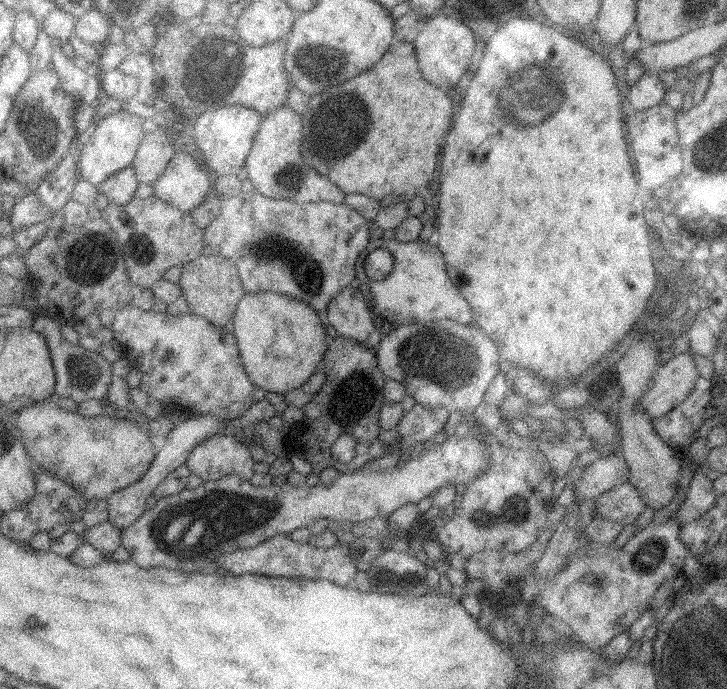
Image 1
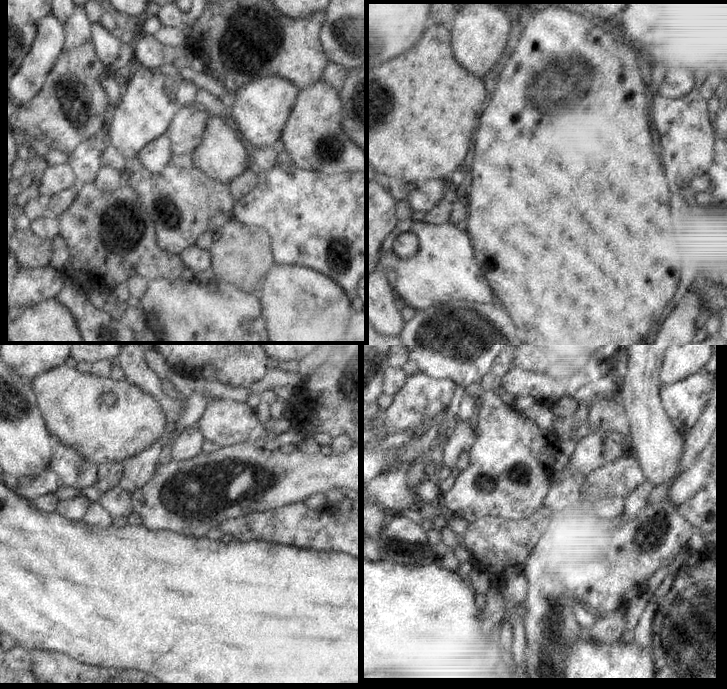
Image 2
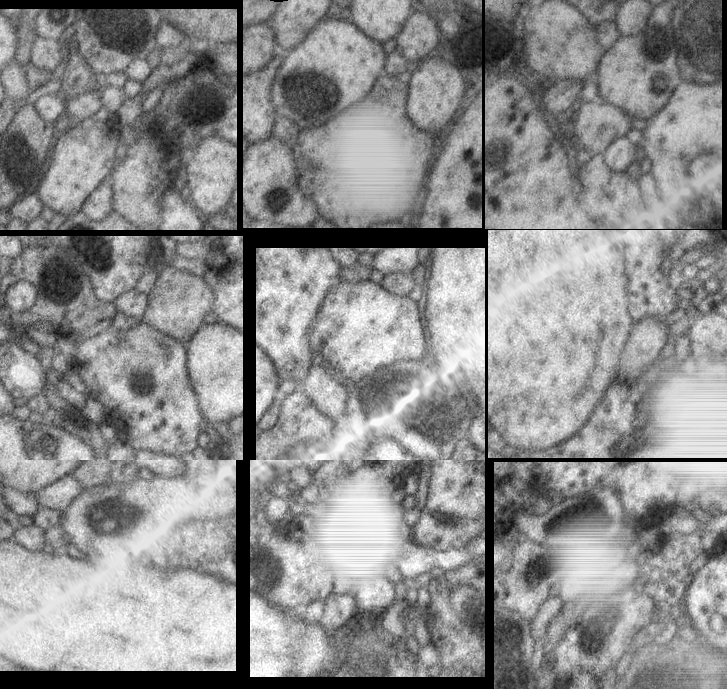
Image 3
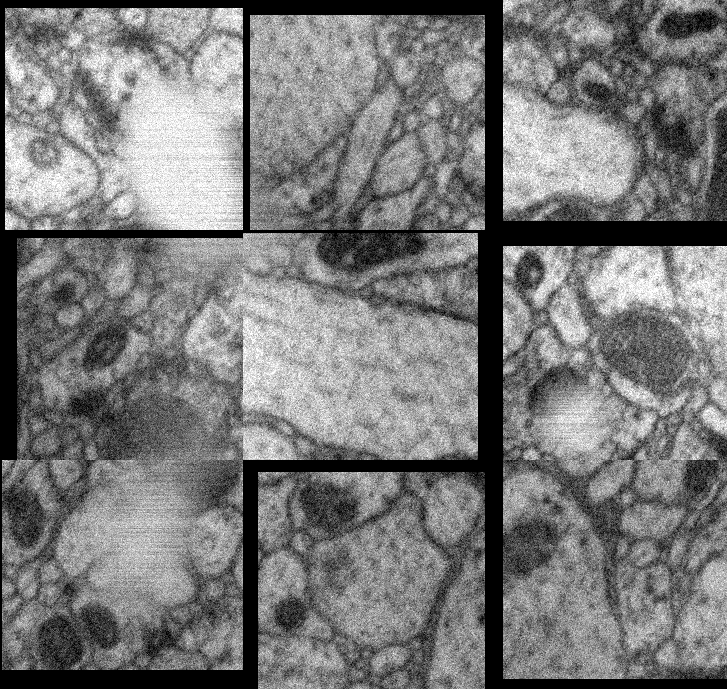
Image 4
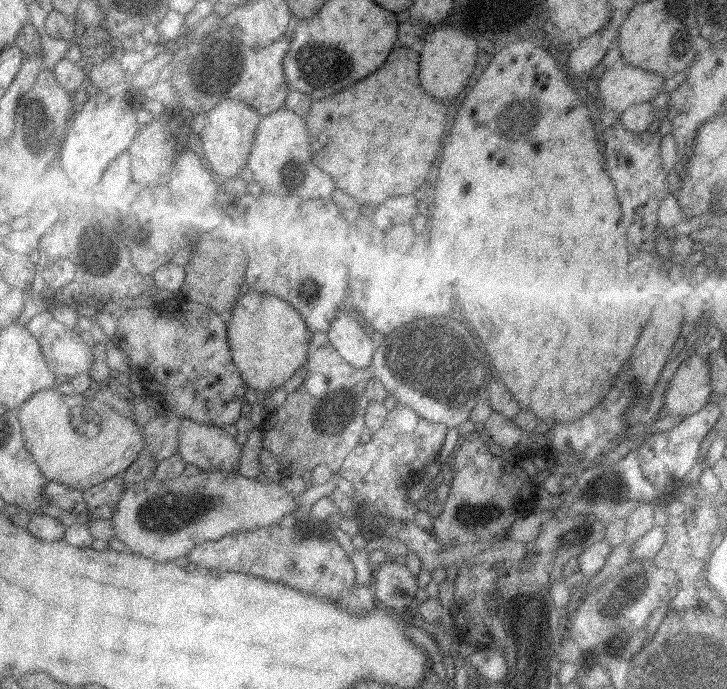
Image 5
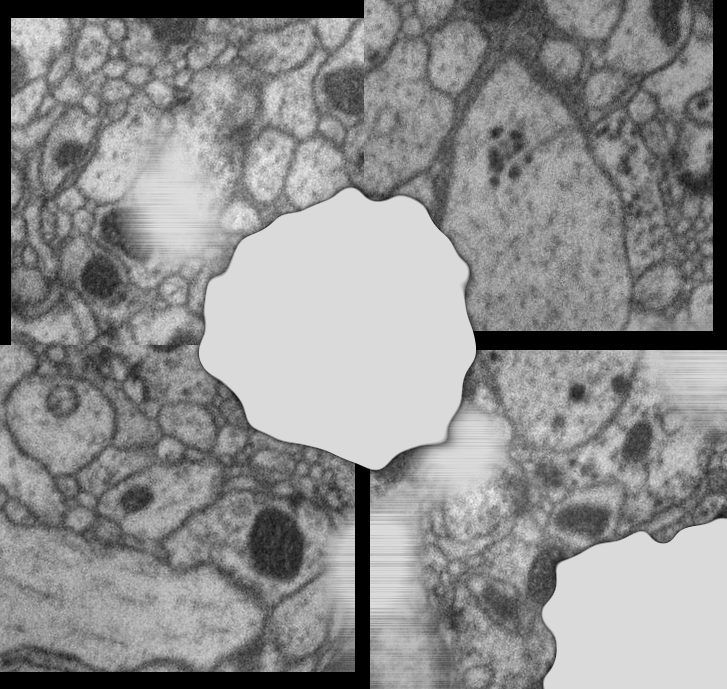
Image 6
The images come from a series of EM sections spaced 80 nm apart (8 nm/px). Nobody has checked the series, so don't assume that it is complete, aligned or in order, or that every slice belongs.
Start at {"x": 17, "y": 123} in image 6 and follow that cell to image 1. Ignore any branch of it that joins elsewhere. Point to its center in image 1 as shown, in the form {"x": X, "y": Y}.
{"x": 16, "y": 69}

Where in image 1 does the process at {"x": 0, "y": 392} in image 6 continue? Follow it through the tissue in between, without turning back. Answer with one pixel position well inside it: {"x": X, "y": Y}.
{"x": 21, "y": 370}

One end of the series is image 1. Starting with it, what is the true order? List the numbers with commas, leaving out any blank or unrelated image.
1, 2, 4, 5, 3, 6

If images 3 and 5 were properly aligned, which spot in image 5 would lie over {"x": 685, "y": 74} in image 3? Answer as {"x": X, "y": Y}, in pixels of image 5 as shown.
{"x": 704, "y": 37}

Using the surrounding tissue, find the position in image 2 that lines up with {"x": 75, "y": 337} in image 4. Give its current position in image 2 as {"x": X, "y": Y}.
{"x": 620, "y": 531}

